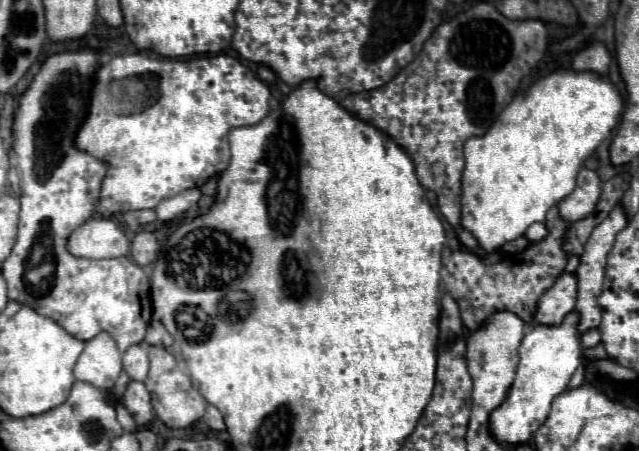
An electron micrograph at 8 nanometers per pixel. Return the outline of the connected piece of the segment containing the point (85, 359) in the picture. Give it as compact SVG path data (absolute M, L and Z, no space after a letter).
M99 333L95 339L85 343L83 353L77 359L73 375L77 381L91 383L99 389L113 389L121 373L121 353L115 341L107 333Z

